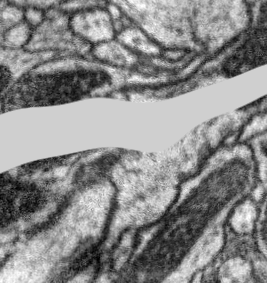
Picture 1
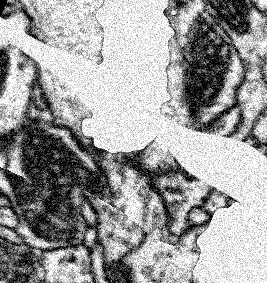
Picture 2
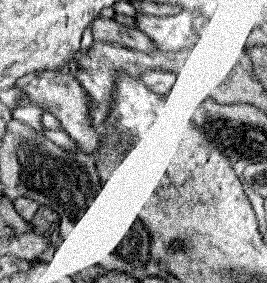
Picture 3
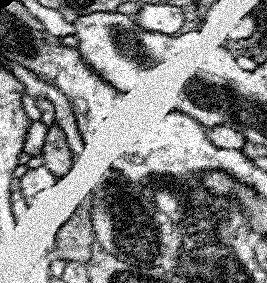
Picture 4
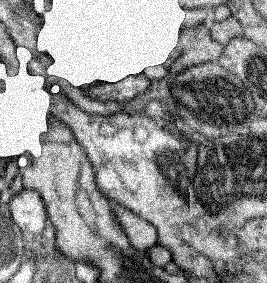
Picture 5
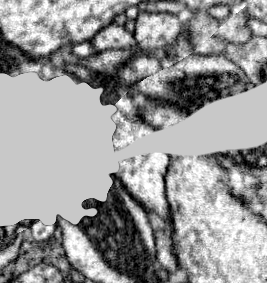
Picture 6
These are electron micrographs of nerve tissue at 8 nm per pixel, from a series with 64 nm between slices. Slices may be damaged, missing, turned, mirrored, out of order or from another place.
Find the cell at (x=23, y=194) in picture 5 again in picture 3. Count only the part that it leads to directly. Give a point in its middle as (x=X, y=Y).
(x=26, y=207)

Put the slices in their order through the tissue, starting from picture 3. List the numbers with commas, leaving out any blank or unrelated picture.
3, 2, 6, 1, 4, 5

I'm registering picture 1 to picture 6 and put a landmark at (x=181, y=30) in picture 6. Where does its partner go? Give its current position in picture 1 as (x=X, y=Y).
(x=64, y=26)

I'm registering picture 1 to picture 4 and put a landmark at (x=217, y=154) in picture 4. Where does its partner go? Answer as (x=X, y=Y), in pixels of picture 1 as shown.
(x=115, y=228)

